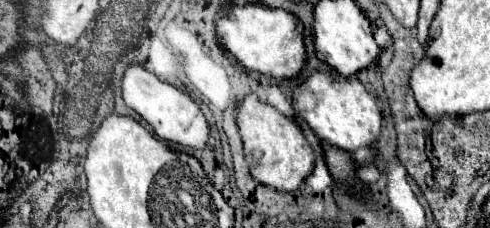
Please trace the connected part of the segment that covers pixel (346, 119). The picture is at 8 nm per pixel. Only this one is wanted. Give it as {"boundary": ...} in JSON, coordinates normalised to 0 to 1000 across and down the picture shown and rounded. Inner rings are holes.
{"boundary":[[[639,316],[622,342],[622,360],[606,386],[598,386],[598,465],[602,465],[602,518],[631,544],[631,561],[667,632],[688,640],[692,658],[724,667],[729,649],[749,649],[761,614],[773,605],[778,579],[778,482],[765,447],[765,430],[745,395],[745,377],[724,342],[700,342],[700,333],[676,333],[671,316]],[[614,395],[631,395],[639,412],[639,456],[606,465],[606,439],[614,421]]]}

